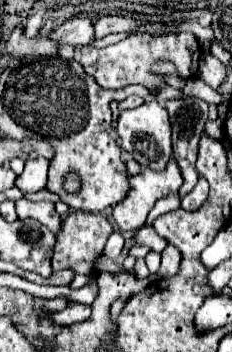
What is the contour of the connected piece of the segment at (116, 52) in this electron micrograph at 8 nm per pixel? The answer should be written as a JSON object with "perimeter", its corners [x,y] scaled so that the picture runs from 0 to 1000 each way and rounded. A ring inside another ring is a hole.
{"perimeter":[[[767,91],[767,97],[724,97],[724,102],[638,102],[638,97],[560,97],[509,125],[457,131],[440,142],[414,142],[397,131],[362,131],[328,142],[319,170],[345,176],[371,199],[371,210],[405,216],[414,233],[448,250],[474,256],[517,256],[552,239],[621,239],[638,250],[698,250],[716,233],[698,216],[655,210],[655,182],[664,176],[741,176],[776,222],[828,222],[853,199],[853,170],[862,170],[862,131],[845,108],[819,91]]]}

